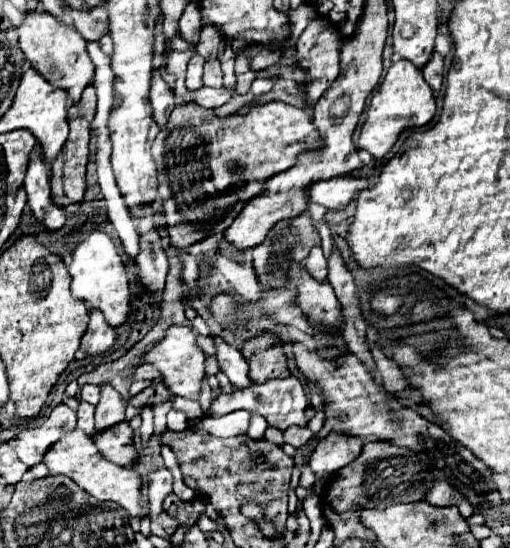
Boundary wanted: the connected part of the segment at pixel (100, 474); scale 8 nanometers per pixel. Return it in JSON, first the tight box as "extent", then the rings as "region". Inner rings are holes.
{"extent":[43,432,149,518],"region":[[[63,432],[61,440],[55,442],[53,446],[49,446],[49,450],[43,454],[43,464],[49,468],[51,476],[57,476],[57,474],[69,476],[75,484],[79,484],[83,490],[87,490],[97,500],[113,500],[113,502],[121,504],[125,510],[129,510],[131,516],[143,518],[149,514],[149,504],[141,502],[139,474],[129,468],[123,468],[123,466],[117,466],[117,464],[105,460],[97,452],[91,436],[85,432],[81,432],[81,434]]]}

